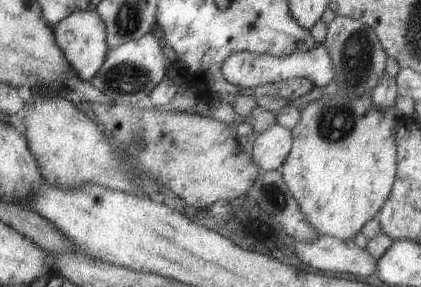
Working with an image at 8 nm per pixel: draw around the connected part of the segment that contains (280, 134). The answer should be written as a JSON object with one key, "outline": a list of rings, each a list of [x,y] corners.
{"outline":[[[273,126],[265,134],[253,140],[253,152],[249,154],[259,172],[279,170],[287,160],[293,144],[293,134],[283,126]]]}

